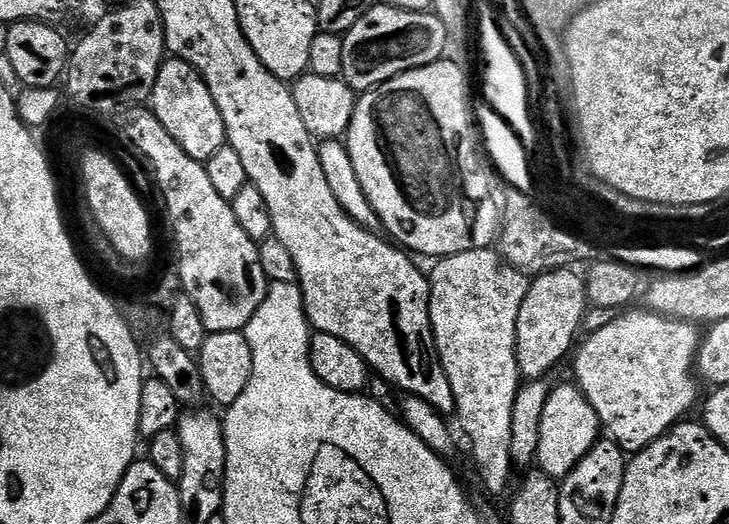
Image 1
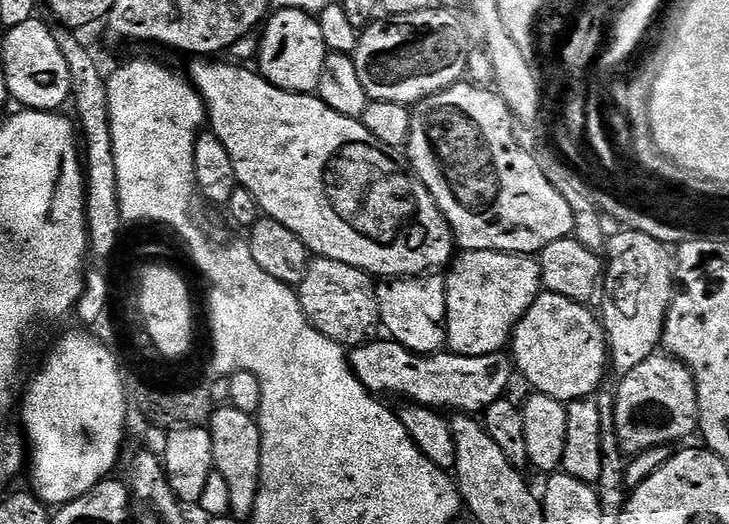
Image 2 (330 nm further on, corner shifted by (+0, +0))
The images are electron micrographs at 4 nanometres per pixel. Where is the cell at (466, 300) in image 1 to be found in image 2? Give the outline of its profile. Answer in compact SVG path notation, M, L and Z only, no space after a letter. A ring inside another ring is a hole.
M463 251L445 277L447 349L464 357L503 351L512 331L542 291L540 264L526 254Z

